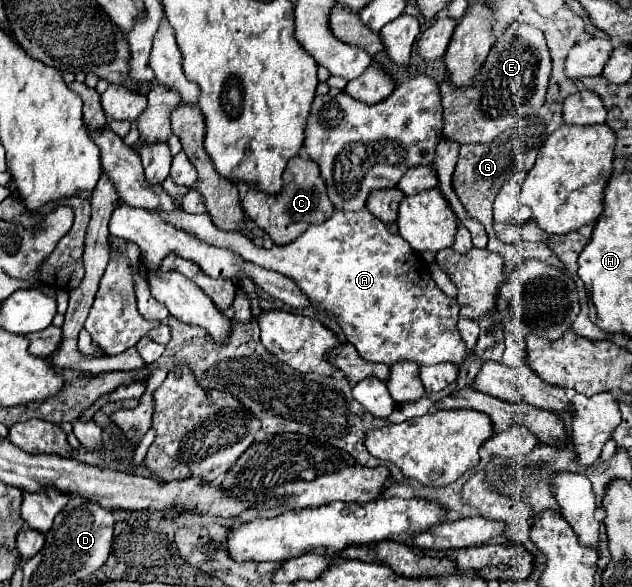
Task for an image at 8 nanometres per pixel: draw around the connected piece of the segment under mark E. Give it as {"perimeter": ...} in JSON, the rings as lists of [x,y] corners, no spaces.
{"perimeter":[[[518,23],[518,31],[516,31],[516,37],[512,43],[512,25],[510,25],[510,29],[506,29],[496,39],[484,65],[480,67],[480,73],[474,77],[474,81],[468,87],[458,89],[456,85],[450,83],[448,77],[440,85],[442,105],[444,105],[444,137],[458,141],[458,143],[490,143],[494,137],[498,137],[506,129],[514,127],[516,119],[520,119],[526,113],[534,113],[534,111],[538,111],[538,107],[542,107],[546,89],[548,89],[550,69],[552,69],[552,63],[550,63],[550,53],[546,47],[544,33],[532,25]]]}

